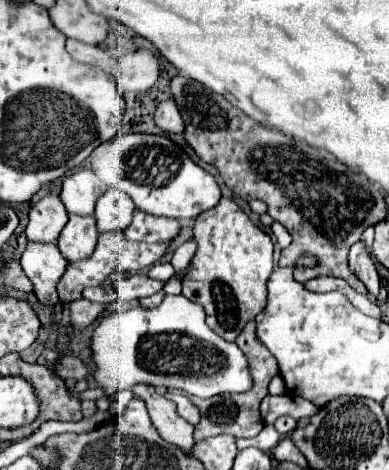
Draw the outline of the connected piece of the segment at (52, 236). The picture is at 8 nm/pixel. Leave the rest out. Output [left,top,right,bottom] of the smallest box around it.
[27,194,67,242]

